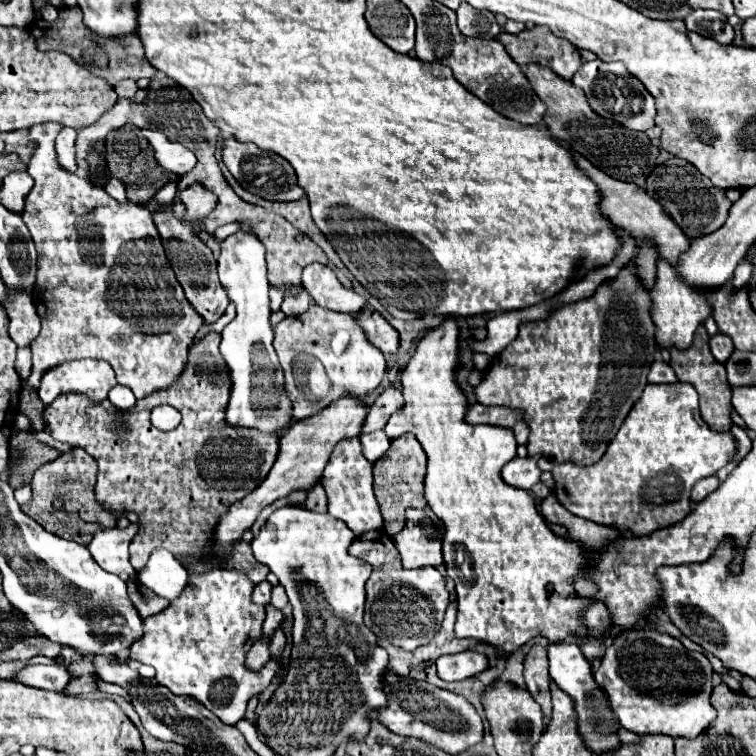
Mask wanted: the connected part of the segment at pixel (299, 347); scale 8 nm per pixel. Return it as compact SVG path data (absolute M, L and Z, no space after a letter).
M312 303L310 309L306 313L302 313L300 317L286 317L284 321L280 321L280 327L274 329L274 349L278 353L280 365L284 369L286 379L290 381L290 385L296 385L292 369L294 369L294 357L298 353L306 353L306 355L320 359L332 381L330 393L318 401L302 397L302 391L300 393L286 391L292 401L292 419L294 421L308 419L308 417L316 415L320 409L332 405L334 401L338 401L342 397L364 399L364 395L368 395L368 391L374 391L380 385L384 371L386 371L386 359L384 359L382 351L376 349L364 337L364 331L360 329L360 325L356 323L356 319L352 315L336 313L330 309L324 309L316 303Z

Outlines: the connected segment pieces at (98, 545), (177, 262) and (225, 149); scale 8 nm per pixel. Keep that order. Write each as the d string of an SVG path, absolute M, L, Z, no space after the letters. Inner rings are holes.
M136 523L128 525L126 529L100 529L94 533L88 549L102 569L118 575L124 581L132 581L136 579L136 571L128 561L128 545L136 533Z
M170 209L156 211L154 213L154 221L156 221L158 233L162 237L162 243L164 243L166 255L168 255L168 261L170 261L170 265L172 265L172 269L174 269L174 273L176 273L182 289L184 289L186 299L204 317L204 323L214 321L214 309L216 309L216 313L220 317L226 311L230 299L226 295L226 289L218 281L216 259L212 255L210 247L206 243L202 243L198 239L198 235L192 233L192 229L188 225L184 225L182 221L178 221ZM202 297L206 297L206 301Z
M226 137L222 141L222 161L228 167L228 171L234 175L234 179L250 193L268 199L268 201L296 201L302 199L306 193L304 189L298 185L296 181L296 173L292 169L292 165L272 153L272 151L264 151L260 147L256 147L254 143L240 143L234 137Z

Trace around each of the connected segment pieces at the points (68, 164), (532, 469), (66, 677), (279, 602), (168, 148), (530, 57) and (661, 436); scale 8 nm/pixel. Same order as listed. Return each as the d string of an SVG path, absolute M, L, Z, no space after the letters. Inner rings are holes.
M64 127L60 131L60 135L56 137L56 155L58 155L58 165L68 171L68 173L76 173L78 165L76 165L76 131L70 127Z
M514 457L508 465L502 467L500 477L510 487L530 491L530 487L540 481L540 469L532 457Z
M30 665L24 671L20 671L18 681L26 683L36 689L46 689L46 691L56 691L62 693L64 687L70 683L72 673L66 665Z
M276 585L276 587L272 589L272 601L270 601L270 605L272 605L274 609L280 609L280 611L288 605L288 597L286 597L286 591L284 591L282 585Z
M144 129L142 133L150 141L150 145L154 147L156 161L164 169L168 169L168 171L172 171L176 175L186 175L196 165L194 153L190 149L186 149L184 145L170 141L164 133L150 131L150 129Z
M534 25L530 29L524 29L520 31L518 35L510 35L510 33L500 33L496 37L504 47L506 51L510 53L510 57L518 63L518 65L530 65L530 63L536 63L540 67L548 67L552 69L556 75L560 75L562 79L570 81L574 77L574 73L578 71L578 67L582 65L582 57L580 57L580 49L576 49L570 41L564 41L560 37L556 37L548 27L544 25Z
M674 383L674 385L648 385L640 397L640 401L636 401L636 405L632 407L632 413L628 413L628 417L624 419L624 425L620 427L620 431L616 433L614 441L608 445L604 457L596 463L596 465L590 465L590 467L580 467L580 465L572 465L572 463L562 463L562 465L556 465L552 469L552 475L554 475L554 495L558 499L560 505L564 505L572 515L576 517L584 517L588 521L594 521L598 525L606 525L606 527L616 527L618 533L636 533L636 535L648 535L656 529L662 529L662 527L670 527L670 525L676 525L680 523L686 515L688 515L688 501L690 501L690 491L692 491L692 485L698 481L698 479L704 479L704 477L710 477L714 475L718 469L722 469L724 465L730 463L730 459L734 457L734 451L736 451L736 443L734 443L734 437L732 433L716 433L712 429L708 429L708 425L704 425L704 419L700 417L700 411L698 411L698 395L696 391L692 389L692 385L682 385L682 383ZM670 393L676 393L674 397L668 397Z

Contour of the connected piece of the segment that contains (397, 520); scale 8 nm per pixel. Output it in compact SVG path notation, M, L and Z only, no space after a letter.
M412 433L394 439L388 453L374 465L374 495L384 517L384 531L388 535L400 533L400 529L406 523L404 513L408 507L424 509L428 505L424 497L424 477L426 477L426 453Z

